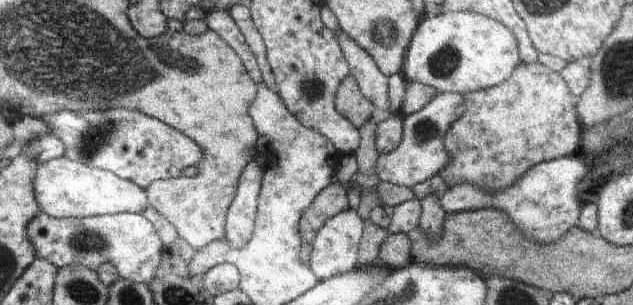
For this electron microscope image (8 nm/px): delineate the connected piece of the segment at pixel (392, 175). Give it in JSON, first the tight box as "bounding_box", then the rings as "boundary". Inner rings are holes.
{"bounding_box":[376,92,463,188],"boundary":[[[440,92],[420,110],[403,117],[403,136],[398,147],[387,154],[379,154],[376,175],[382,182],[390,182],[407,188],[414,187],[426,179],[434,177],[451,162],[444,147],[444,138],[454,120],[454,111],[463,103],[463,95],[454,92]]]}

